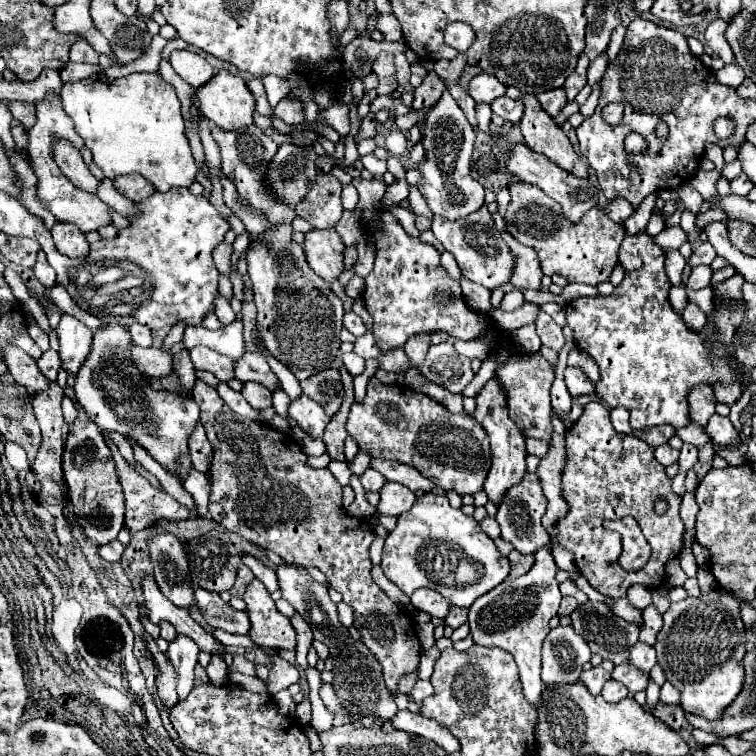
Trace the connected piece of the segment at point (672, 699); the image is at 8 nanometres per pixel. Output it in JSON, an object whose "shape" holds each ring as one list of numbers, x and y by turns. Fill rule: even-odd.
{"shape":[[664,682,662,690,660,690,660,700,666,702,666,704,680,704,680,692,670,684,670,682]]}

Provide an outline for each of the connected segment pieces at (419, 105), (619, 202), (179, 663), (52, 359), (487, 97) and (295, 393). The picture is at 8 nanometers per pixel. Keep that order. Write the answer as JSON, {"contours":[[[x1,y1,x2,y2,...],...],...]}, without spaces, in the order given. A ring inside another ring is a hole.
{"contours":[[[428,72,426,78,422,80,422,84,414,90,414,104,412,106,416,110,428,110,438,102,442,92,444,92,444,82,434,72]],[[618,196,618,198,610,200,610,202,606,202,606,204,604,204,604,208,602,208,602,212,604,212,604,214,608,214,608,216,610,216,610,220,614,220,614,222,622,224,626,218,630,218,630,216,636,212,636,208,634,208,626,198]],[[178,636,174,642,170,642,168,658,178,674,178,680,176,680,178,698,184,700,194,688,194,666,198,662,198,646,186,640,186,636]],[[48,350,40,356,38,360,38,368,40,372,50,380,50,382,56,382,56,376,58,376,58,370,60,370,60,358,58,358,58,352,54,350]],[[482,72,474,78,470,78,468,92,476,102,490,102,490,100,496,100,498,96,502,96,506,92,506,86,502,82,498,82,492,74]],[[267,354,266,360,272,370,277,376,281,388,287,393,291,400,297,399,302,394,300,382,297,378,276,358]]]}

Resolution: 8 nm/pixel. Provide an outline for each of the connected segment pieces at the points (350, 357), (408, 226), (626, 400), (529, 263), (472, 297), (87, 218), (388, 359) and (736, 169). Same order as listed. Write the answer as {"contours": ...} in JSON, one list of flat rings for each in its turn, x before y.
{"contours":[[[356,352,344,354,344,356,342,356,342,362,344,362,344,366,346,366,346,370,348,370,350,374,360,374,360,372,364,370,364,358,358,356]],[[390,206,388,210,398,218,398,222,402,224,402,228,404,228,407,234,410,234,410,236,418,236,418,234,420,234,420,232,416,230,416,226,414,226,414,216,412,216,410,212,406,212,406,210,400,208,400,206]],[[638,232,634,236,626,234,620,246,618,262,626,268,626,276,618,288,610,296,592,296,592,298,576,298,566,304,566,322,574,330,574,340,580,350,590,354,600,368,600,380,596,382,596,394,610,408,626,408,630,412,630,426,634,430,652,428,658,424,674,424,674,428,682,428,688,424,688,404,686,396,694,384,714,384,716,400,732,406,742,388,734,380,728,364,718,360,708,344,690,328,686,328,684,320,670,308,668,292,672,288,666,270,664,270,666,254,646,232]],[[507,231,501,232,501,236,514,256,514,270,512,270,510,282,516,288,538,290,542,270,540,270,540,260,536,256,536,252,524,244,518,244,518,240,514,240]],[[462,278,462,292,464,292,464,300,466,304,478,312,478,314,488,314,492,310,490,306,490,290,488,288,482,288,478,284,472,284,470,280]],[[48,92,44,100,36,102,36,124,28,130,28,156,30,156,30,168,34,170,34,174,38,178,38,200,40,200,40,204,44,208,48,208,58,222,70,222,70,224,82,228,82,232,90,232,90,230,96,230,98,226,110,224,108,206,98,196,90,196,88,192,82,192,80,188,76,188,60,172,60,168,54,160,54,146,60,140,68,140,78,150,84,148,84,140,74,132,70,118,62,110,60,96,56,92]],[[394,348,394,350,386,350,378,356,378,368,386,370,386,372,402,372,410,366,404,348]],[[734,160,734,162,730,162,730,164,724,164,724,168,722,168,722,176,726,178,726,180,734,180,734,178,738,178,740,176,740,172,742,172,742,164,738,162,738,160]]]}

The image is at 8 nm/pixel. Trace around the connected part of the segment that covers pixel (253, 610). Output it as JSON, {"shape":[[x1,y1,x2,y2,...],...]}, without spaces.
{"shape":[[254,578,248,584,244,592,244,602,246,602,246,614,252,624,248,636,256,646,274,650,296,648,296,632,290,620,276,610,270,592,264,588,260,580]]}

